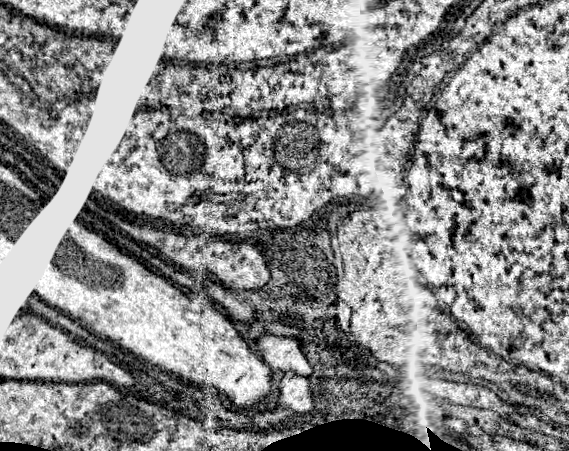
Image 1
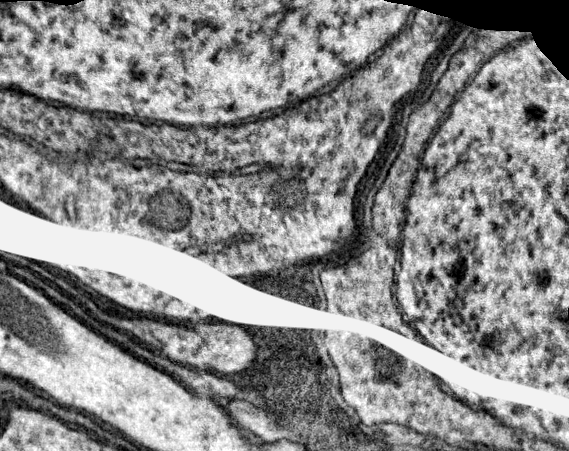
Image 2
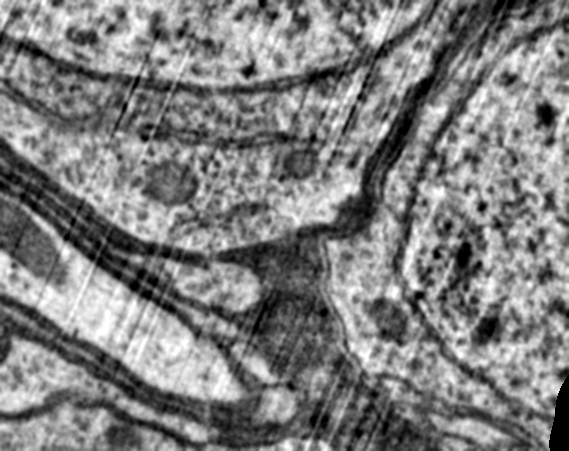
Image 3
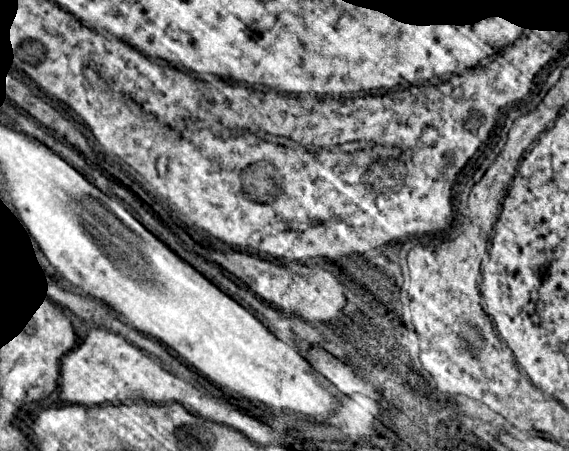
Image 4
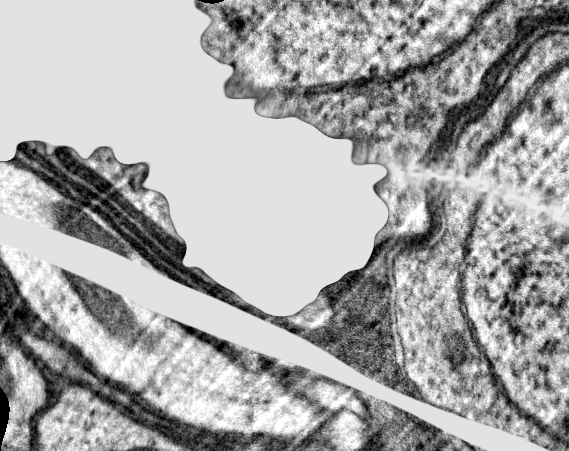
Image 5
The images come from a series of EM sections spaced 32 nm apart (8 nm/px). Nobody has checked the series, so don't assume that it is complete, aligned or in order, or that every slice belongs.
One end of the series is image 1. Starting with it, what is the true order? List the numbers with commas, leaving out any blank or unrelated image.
1, 5, 4, 2, 3

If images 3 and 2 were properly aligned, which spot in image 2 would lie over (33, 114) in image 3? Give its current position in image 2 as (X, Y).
(25, 148)

